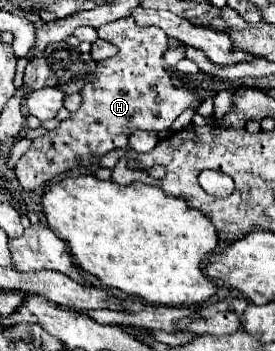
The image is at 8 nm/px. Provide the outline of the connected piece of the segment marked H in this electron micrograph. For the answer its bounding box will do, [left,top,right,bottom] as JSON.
[16,17,200,191]

